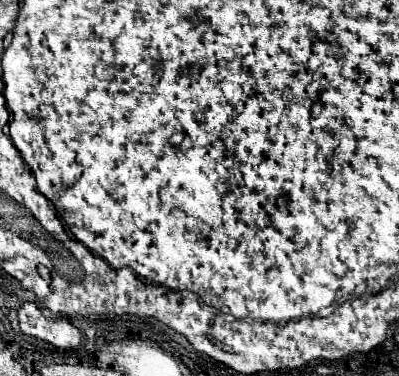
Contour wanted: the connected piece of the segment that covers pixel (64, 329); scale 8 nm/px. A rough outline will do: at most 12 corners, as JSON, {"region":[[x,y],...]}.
{"region":[[35,303],[21,305],[19,327],[63,351],[81,343],[67,321],[43,317]]}

